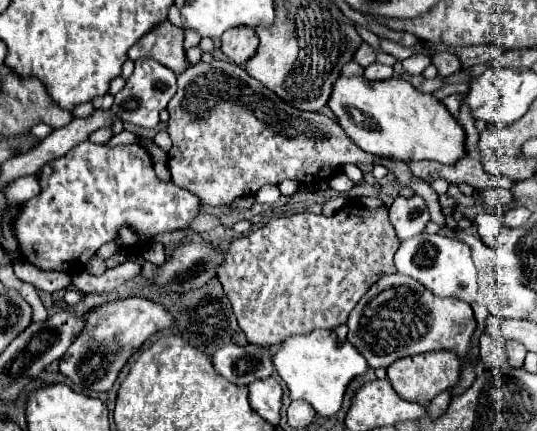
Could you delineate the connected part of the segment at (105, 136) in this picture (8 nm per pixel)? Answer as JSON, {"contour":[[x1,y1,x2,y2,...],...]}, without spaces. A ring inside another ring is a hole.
{"contour":[[111,126,103,127,93,134,91,134,88,138,88,141,94,144,106,144,113,137]]}

